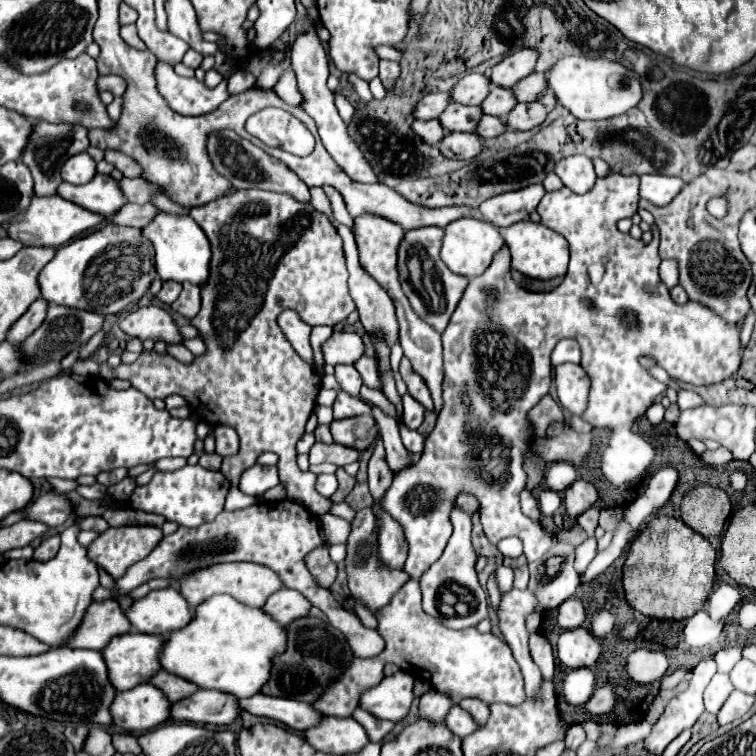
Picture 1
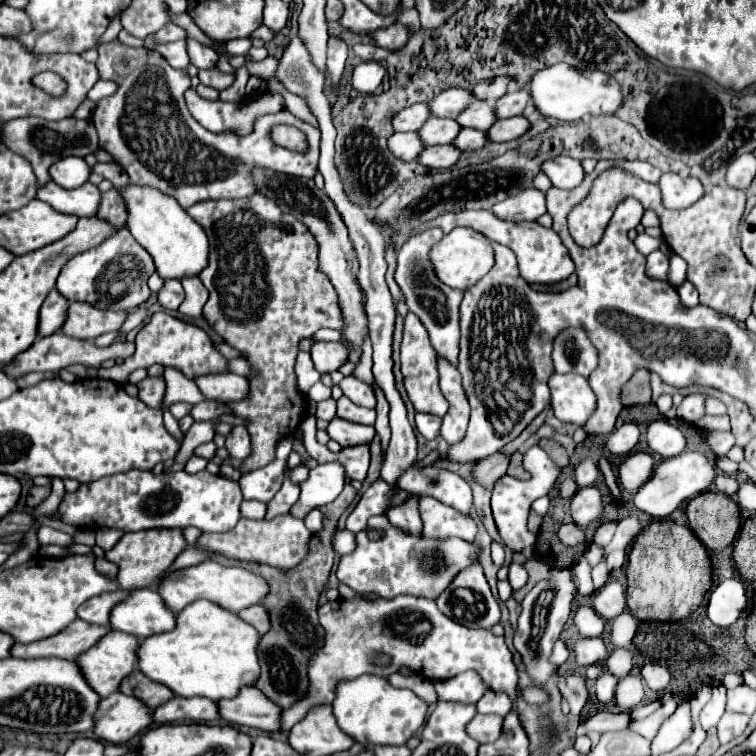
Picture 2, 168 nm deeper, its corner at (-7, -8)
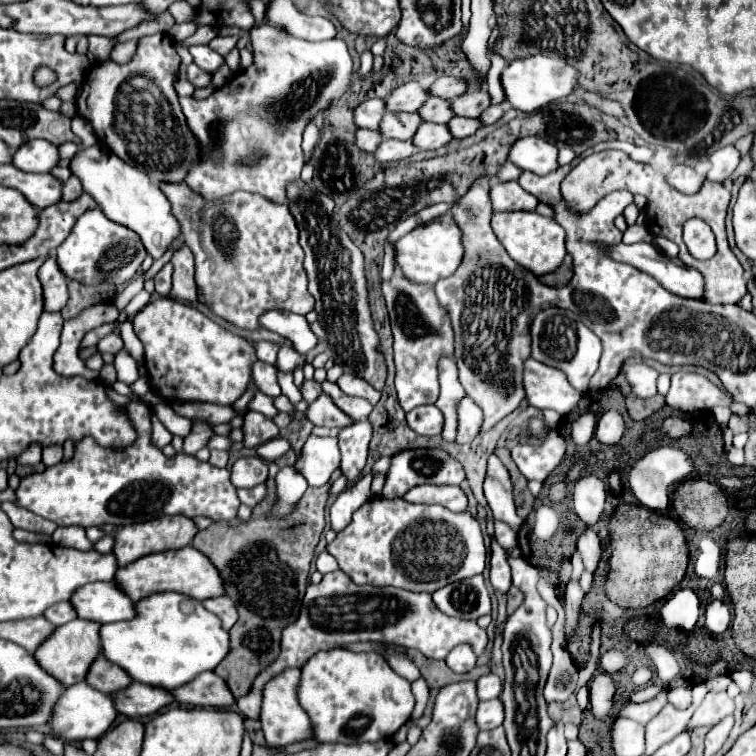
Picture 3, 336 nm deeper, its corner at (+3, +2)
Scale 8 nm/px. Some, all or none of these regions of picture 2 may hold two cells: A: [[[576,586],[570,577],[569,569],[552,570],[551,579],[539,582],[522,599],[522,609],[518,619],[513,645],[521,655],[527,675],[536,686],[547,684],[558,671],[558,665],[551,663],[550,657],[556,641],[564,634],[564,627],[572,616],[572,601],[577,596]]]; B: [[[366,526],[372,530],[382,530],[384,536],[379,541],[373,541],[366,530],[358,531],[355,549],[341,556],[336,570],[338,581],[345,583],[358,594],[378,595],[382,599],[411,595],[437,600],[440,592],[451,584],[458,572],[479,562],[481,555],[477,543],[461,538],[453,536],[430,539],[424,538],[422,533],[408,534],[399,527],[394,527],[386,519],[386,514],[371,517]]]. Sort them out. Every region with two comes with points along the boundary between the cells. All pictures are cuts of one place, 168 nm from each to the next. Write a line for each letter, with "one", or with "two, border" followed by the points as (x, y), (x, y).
A: one
B: one

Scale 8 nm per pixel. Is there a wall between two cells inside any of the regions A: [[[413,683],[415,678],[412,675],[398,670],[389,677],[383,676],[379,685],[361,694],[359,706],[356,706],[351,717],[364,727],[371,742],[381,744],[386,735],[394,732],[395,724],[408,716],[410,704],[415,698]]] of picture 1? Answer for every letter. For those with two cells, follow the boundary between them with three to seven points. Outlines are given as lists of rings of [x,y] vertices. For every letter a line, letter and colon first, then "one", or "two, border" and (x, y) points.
A: two, border (358, 706), (361, 706), (378, 718), (389, 719), (394, 724)

